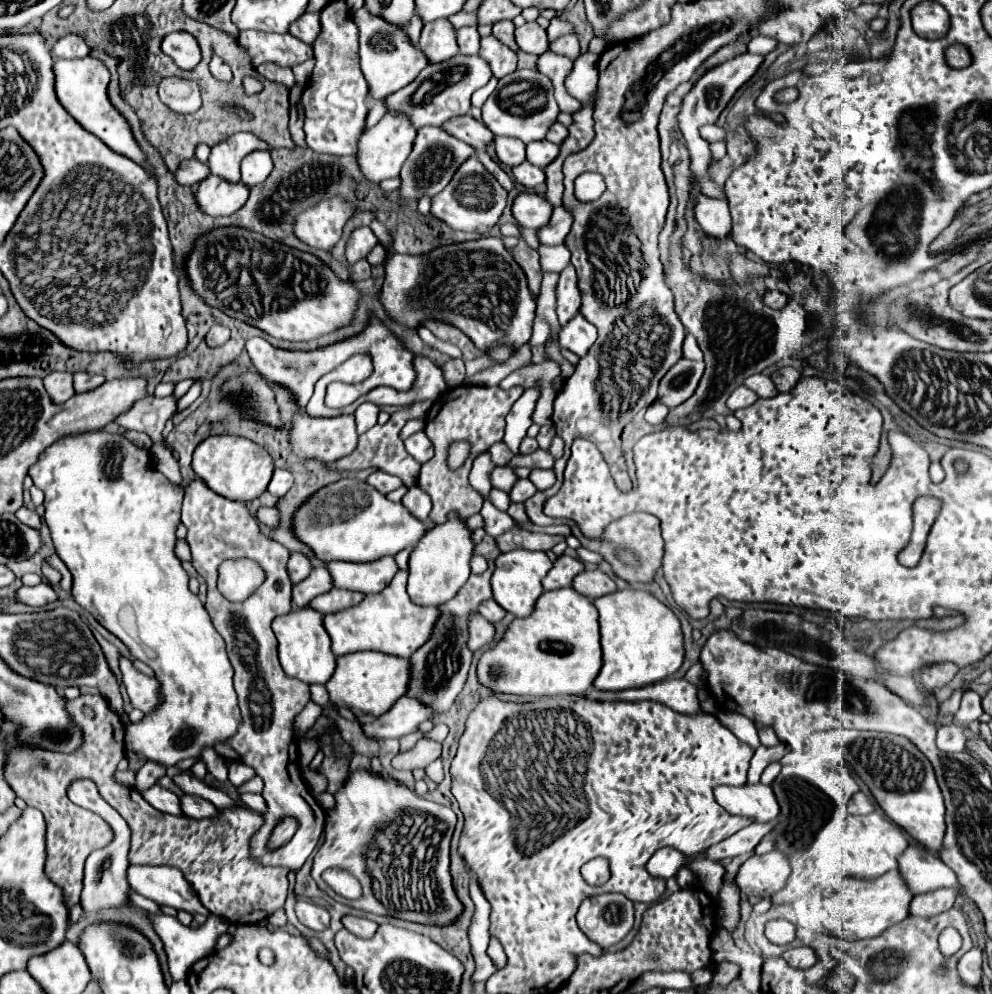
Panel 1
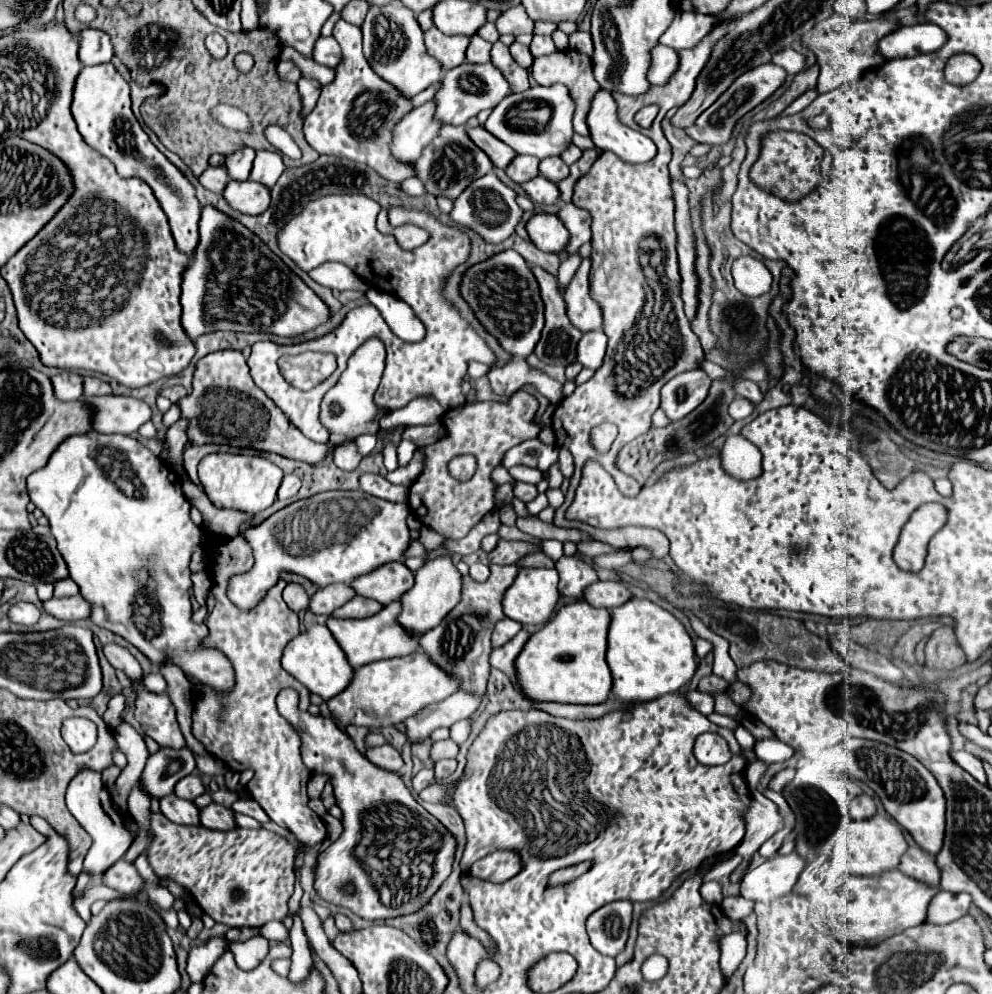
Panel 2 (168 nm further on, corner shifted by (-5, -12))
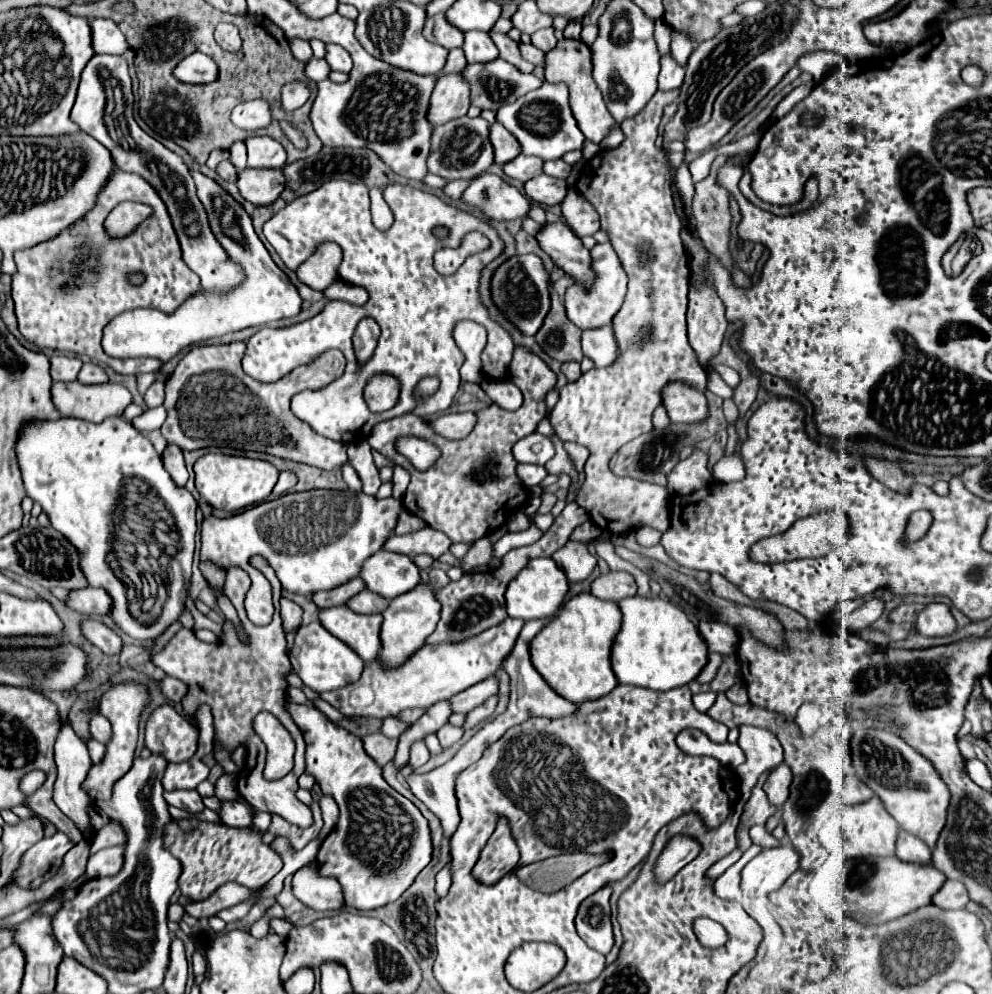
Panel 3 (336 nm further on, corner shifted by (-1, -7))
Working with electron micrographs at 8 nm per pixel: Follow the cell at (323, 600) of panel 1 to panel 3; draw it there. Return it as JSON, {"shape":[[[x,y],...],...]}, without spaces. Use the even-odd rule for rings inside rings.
{"shape":[[[361,591],[359,595],[355,595],[349,603],[347,603],[347,607],[351,607],[353,611],[357,611],[357,613],[367,613],[367,615],[371,615],[371,613],[383,613],[387,607],[389,607],[389,601],[385,599],[385,597],[381,597],[381,595],[377,595],[377,593],[371,593],[371,591]]]}

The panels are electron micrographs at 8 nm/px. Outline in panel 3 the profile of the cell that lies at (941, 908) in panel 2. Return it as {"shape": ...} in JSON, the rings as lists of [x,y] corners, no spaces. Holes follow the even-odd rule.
{"shape":[[[947,881],[933,895],[933,905],[941,909],[963,909],[967,903],[969,903],[969,895],[961,881]]]}

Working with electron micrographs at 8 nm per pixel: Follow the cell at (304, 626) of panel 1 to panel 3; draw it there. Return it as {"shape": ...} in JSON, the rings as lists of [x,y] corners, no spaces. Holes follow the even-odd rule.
{"shape":[[[309,623],[299,627],[293,649],[289,651],[289,659],[293,671],[301,677],[301,681],[317,693],[335,691],[349,683],[357,683],[365,667],[361,657],[357,657],[357,653],[353,653],[353,649],[349,649],[343,641],[333,637],[321,623]]]}

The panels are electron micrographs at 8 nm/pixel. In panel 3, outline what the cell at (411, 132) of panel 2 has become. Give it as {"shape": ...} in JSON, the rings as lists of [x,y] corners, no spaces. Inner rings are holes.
{"shape":[[[447,73],[441,75],[435,85],[427,117],[433,125],[441,125],[467,115],[469,107],[469,81],[465,81],[461,73]]]}

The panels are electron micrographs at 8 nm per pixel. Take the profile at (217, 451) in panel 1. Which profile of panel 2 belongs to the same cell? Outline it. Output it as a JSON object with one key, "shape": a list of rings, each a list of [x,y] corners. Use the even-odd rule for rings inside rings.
{"shape":[[[229,452],[207,454],[199,462],[199,480],[209,500],[219,508],[233,508],[247,514],[257,514],[269,508],[277,498],[283,472],[263,456],[243,456]]]}

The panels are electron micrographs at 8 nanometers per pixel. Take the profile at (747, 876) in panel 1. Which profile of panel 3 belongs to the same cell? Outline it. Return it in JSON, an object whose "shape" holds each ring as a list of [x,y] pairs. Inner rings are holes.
{"shape":[[[791,845],[763,849],[743,869],[743,893],[759,897],[781,889],[783,883],[799,869],[799,859],[799,853]]]}

